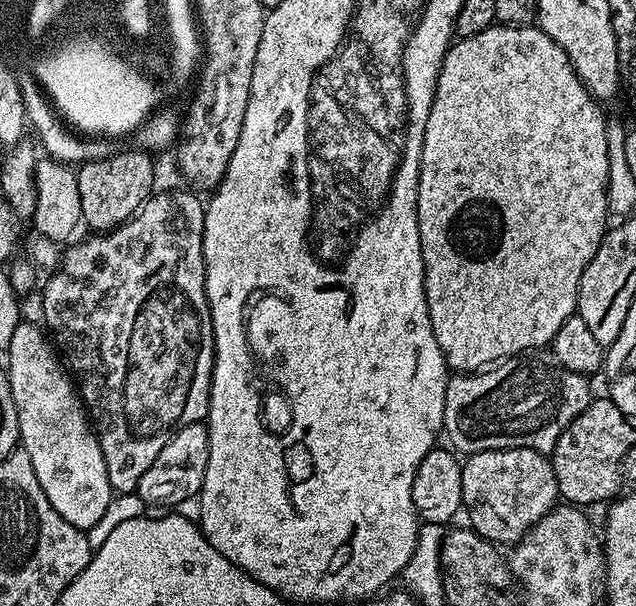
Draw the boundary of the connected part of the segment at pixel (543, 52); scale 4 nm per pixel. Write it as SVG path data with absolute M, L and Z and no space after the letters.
M493 23L480 33L461 36L449 45L436 80L430 115L426 119L416 196L428 314L434 327L434 339L438 339L438 347L442 347L442 355L449 370L475 373L503 361L505 357L515 357L518 353L551 346L554 335L558 335L558 327L562 327L562 323L566 323L566 319L576 313L582 271L586 271L590 259L594 259L610 225L607 207L606 113L599 108L603 109L574 71L566 51L562 51L562 47L558 47L558 43L554 43L554 39L550 39L550 35L546 35L535 24Z

